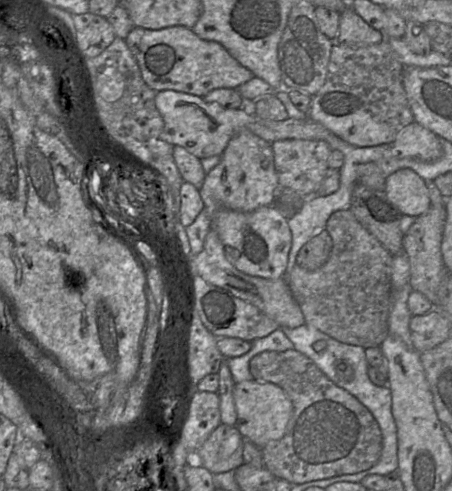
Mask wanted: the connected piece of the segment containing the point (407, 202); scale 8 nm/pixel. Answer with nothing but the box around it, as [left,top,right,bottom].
[385,168,431,218]

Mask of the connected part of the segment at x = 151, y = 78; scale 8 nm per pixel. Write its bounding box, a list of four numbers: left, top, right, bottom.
[125,26,255,97]

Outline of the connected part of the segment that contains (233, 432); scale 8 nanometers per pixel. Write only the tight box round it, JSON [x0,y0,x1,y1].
[198,423,245,474]

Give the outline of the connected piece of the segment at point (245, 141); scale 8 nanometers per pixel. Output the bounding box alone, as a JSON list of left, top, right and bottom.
[199,129,278,220]

